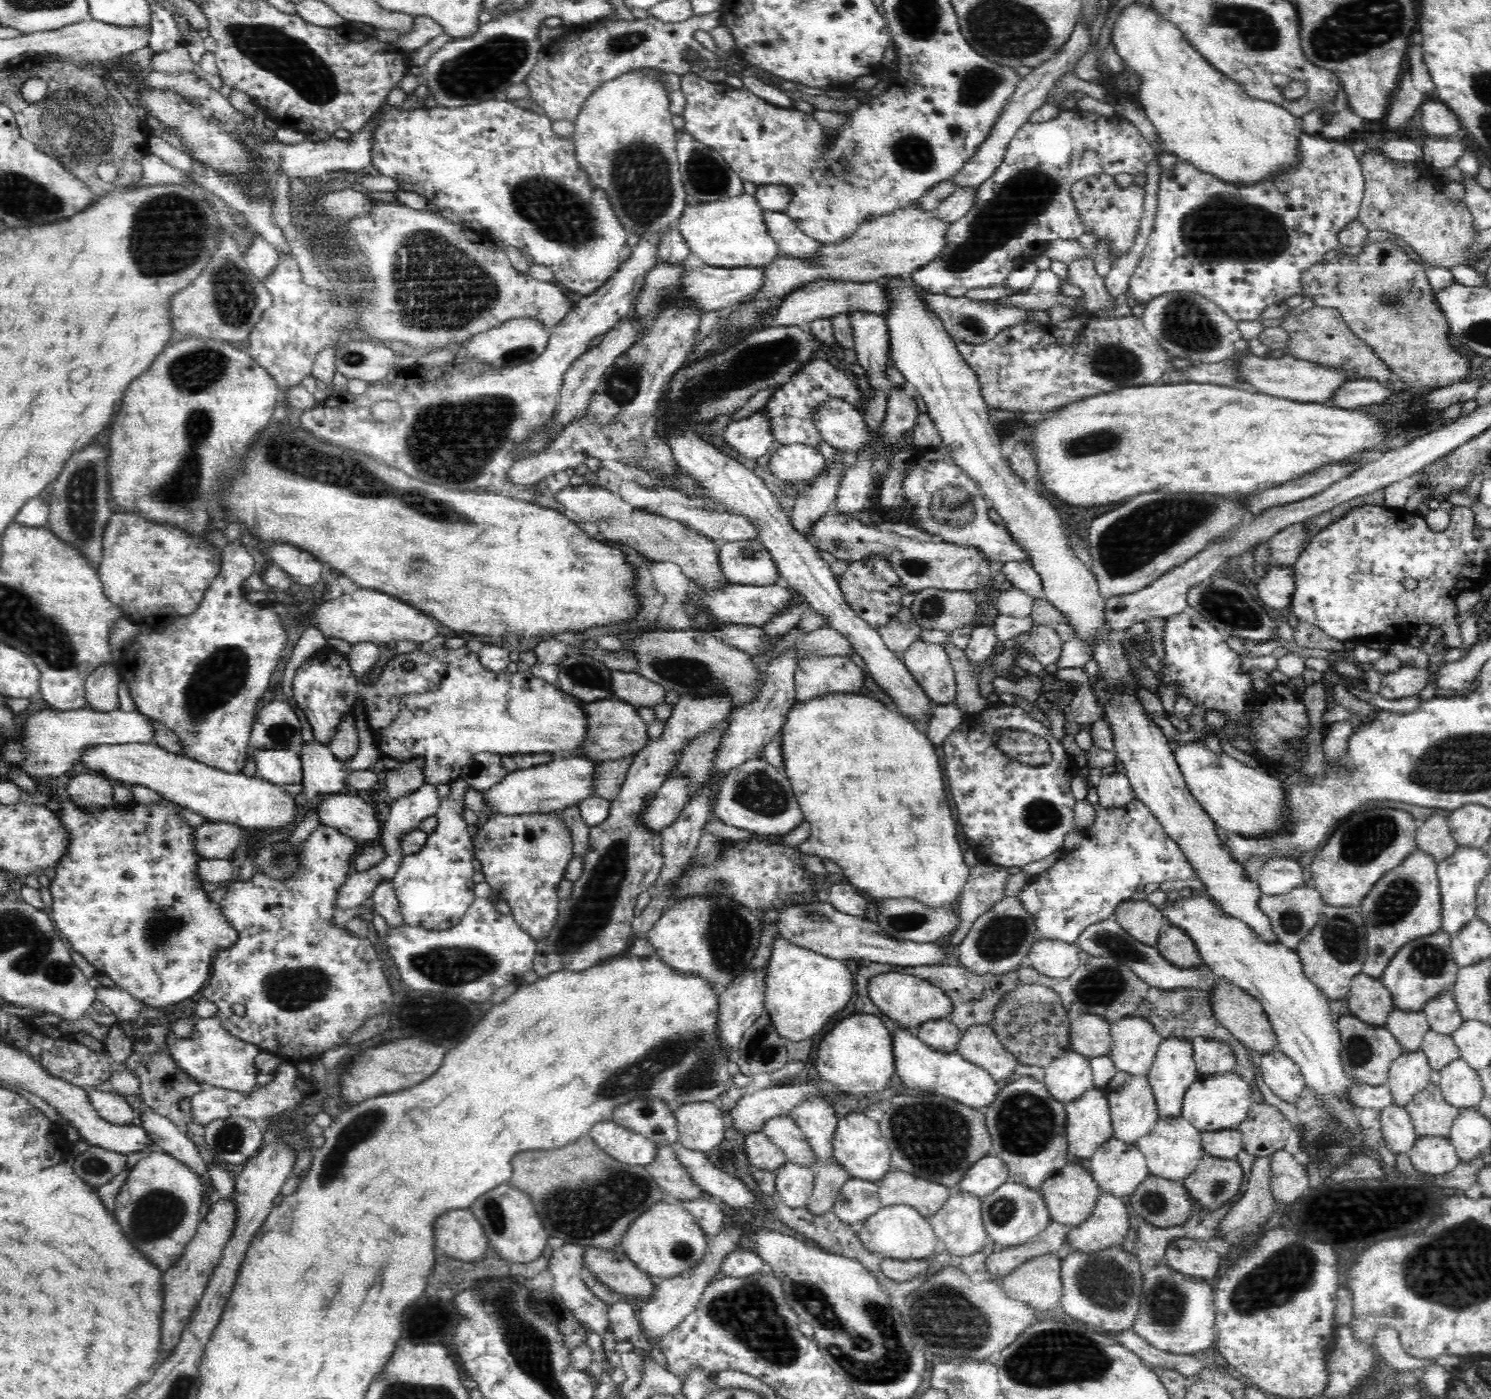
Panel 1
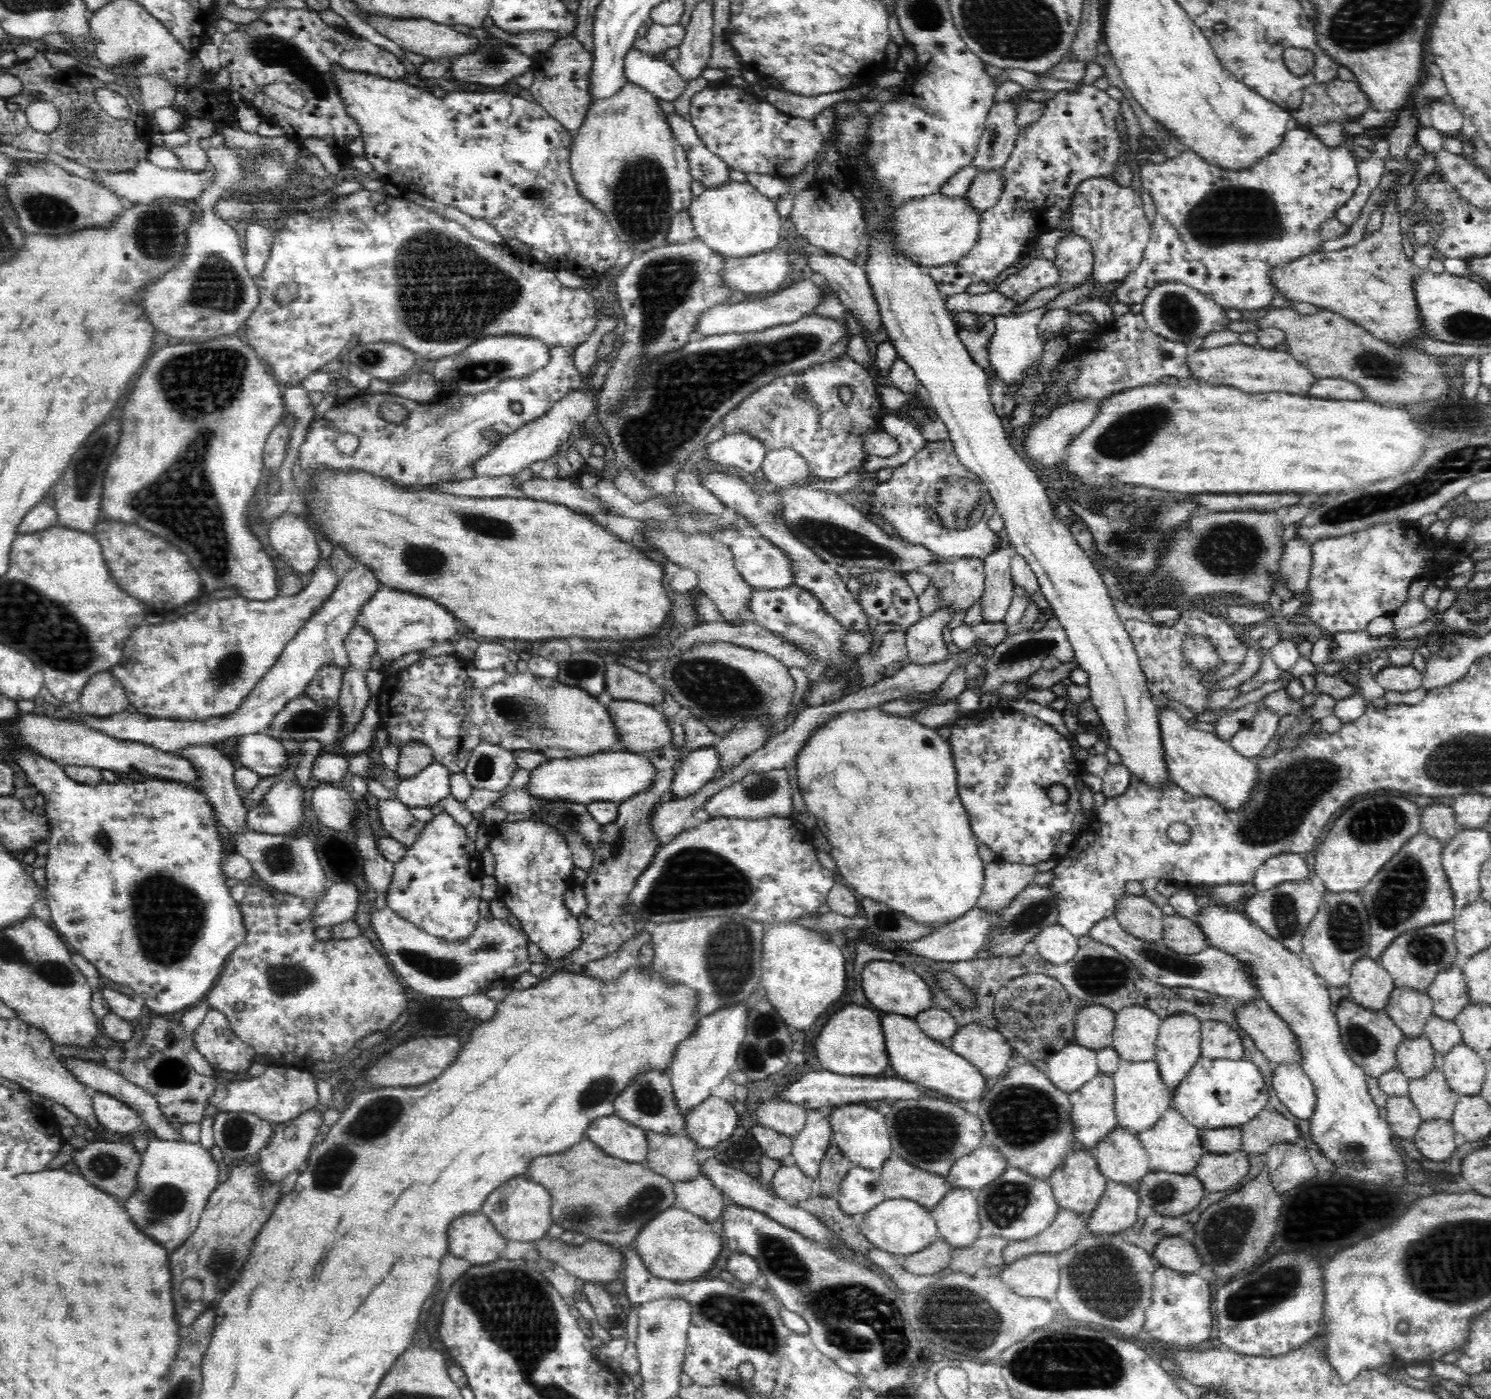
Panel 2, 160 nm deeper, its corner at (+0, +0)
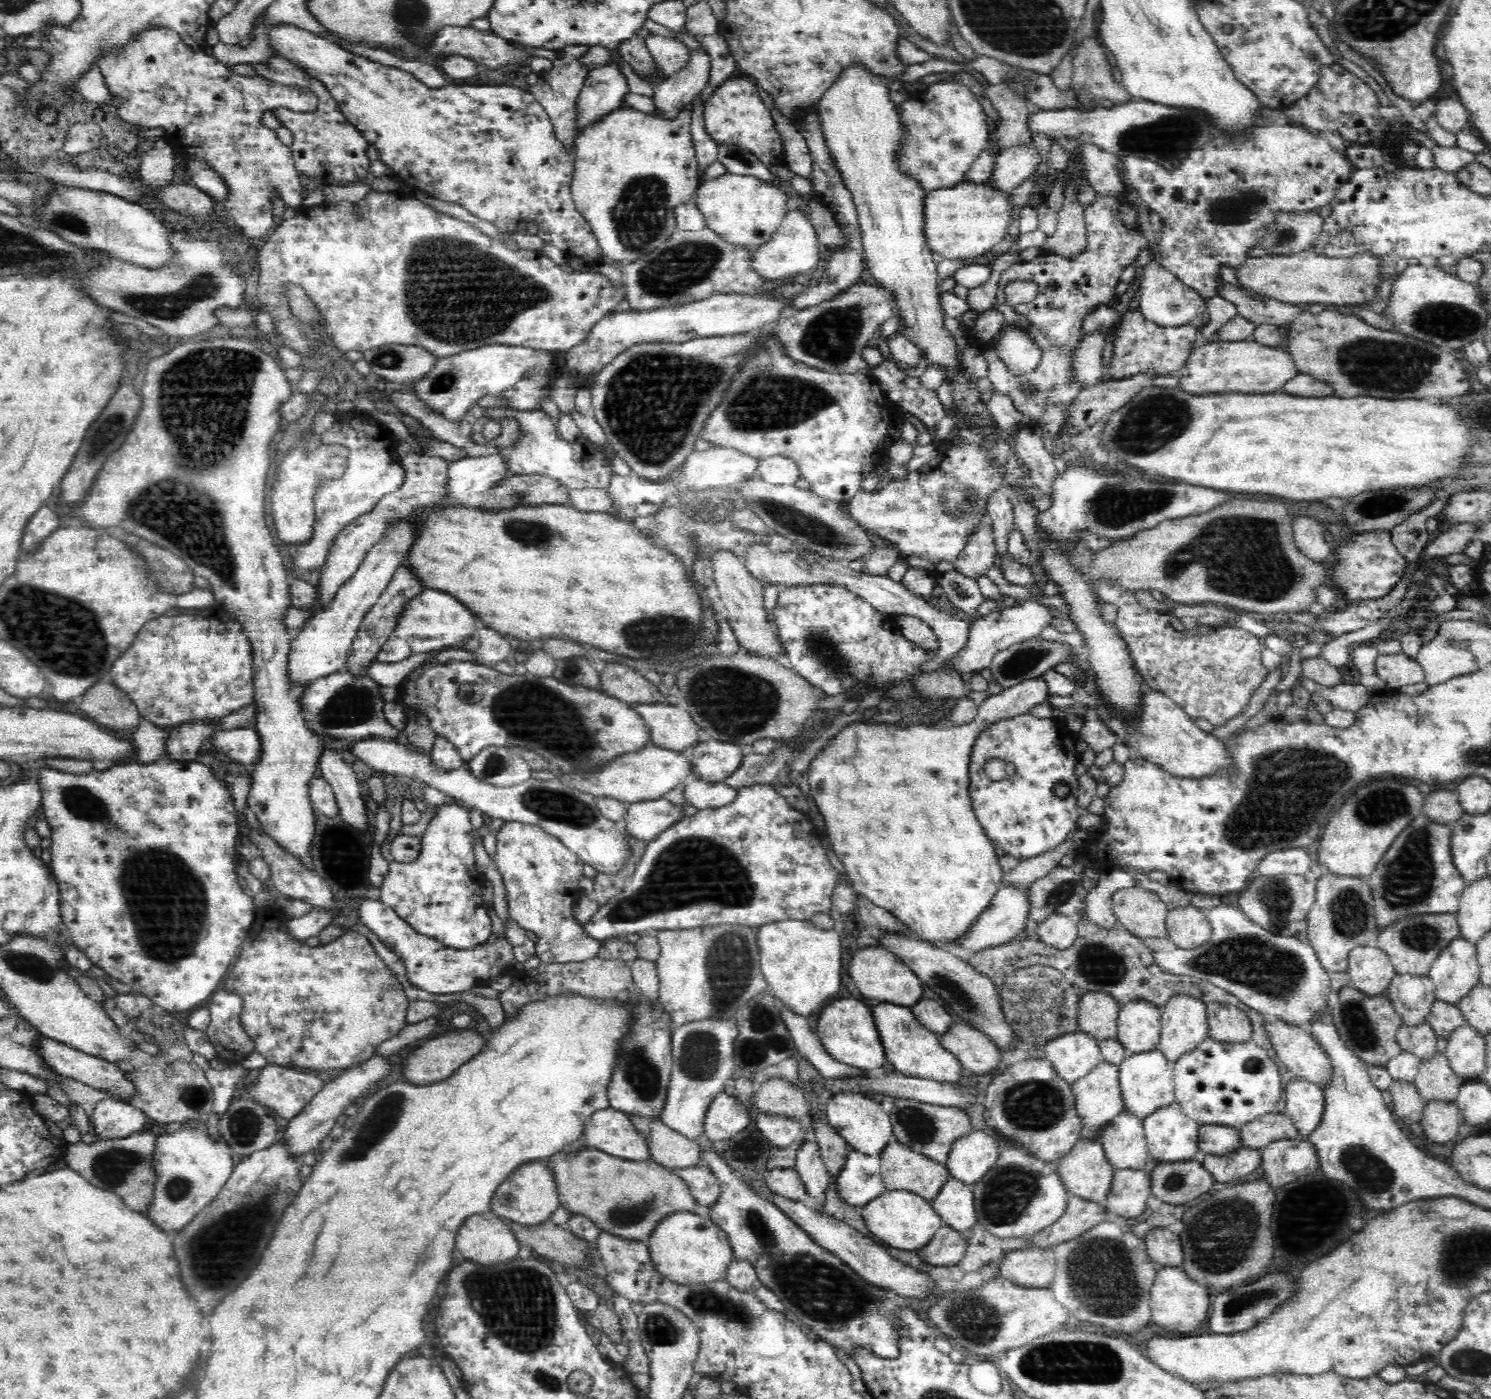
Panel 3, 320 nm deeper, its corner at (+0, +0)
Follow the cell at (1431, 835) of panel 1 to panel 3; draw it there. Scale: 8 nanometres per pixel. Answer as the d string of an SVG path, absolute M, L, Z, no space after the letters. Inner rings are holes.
M1439 789L1425 795L1423 815L1432 821L1449 825L1463 814L1456 790Z

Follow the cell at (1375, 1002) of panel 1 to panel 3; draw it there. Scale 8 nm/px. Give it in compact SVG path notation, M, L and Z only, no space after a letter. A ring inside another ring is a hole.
M1370 945L1353 948L1349 954L1347 972L1350 976L1348 987L1356 988L1368 996L1385 994L1395 975L1386 952Z

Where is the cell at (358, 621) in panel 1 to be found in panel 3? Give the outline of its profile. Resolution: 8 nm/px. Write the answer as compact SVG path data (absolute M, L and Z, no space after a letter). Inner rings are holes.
M425 589L407 602L407 608L396 621L394 633L380 647L376 659L384 663L401 662L414 654L460 647L463 642L477 635L479 624L475 615L450 593Z

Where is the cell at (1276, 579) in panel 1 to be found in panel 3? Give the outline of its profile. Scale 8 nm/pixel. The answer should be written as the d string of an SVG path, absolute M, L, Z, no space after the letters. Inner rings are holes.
M1309 515L1296 516L1291 521L1293 541L1302 555L1311 562L1324 562L1330 554L1330 543L1324 537L1325 524Z

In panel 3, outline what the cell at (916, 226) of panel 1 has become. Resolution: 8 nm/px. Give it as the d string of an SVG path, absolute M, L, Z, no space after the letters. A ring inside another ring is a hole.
M962 182L954 187L926 192L923 201L923 234L934 256L942 259L973 259L988 253L1007 237L1014 220L1010 194L999 192L991 184Z

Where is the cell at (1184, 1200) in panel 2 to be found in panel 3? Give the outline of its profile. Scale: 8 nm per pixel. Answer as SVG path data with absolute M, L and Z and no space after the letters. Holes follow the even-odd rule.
M1201 1157L1191 1162L1158 1162L1150 1172L1151 1194L1166 1204L1179 1207L1206 1197L1212 1184L1214 1177L1202 1167Z

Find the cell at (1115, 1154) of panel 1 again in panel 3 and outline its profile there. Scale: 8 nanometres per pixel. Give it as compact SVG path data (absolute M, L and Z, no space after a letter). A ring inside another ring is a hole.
M1123 1109L1121 1115L1106 1123L1103 1129L1099 1141L1103 1145L1104 1154L1110 1166L1115 1170L1143 1169L1146 1166L1149 1152L1142 1119L1132 1116L1130 1112Z

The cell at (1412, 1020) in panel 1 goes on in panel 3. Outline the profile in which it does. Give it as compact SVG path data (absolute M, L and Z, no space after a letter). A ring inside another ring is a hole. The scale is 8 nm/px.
M1395 973L1386 995L1402 1017L1403 1024L1410 1027L1427 1022L1432 1003L1436 1000L1435 986L1429 975Z

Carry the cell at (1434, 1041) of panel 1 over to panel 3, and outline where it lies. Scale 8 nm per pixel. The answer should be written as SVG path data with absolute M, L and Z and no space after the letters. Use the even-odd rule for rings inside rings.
M1436 999L1427 1016L1427 1023L1434 1029L1438 1038L1447 1039L1456 1028L1466 1023L1466 1019L1457 1004L1444 1003Z

